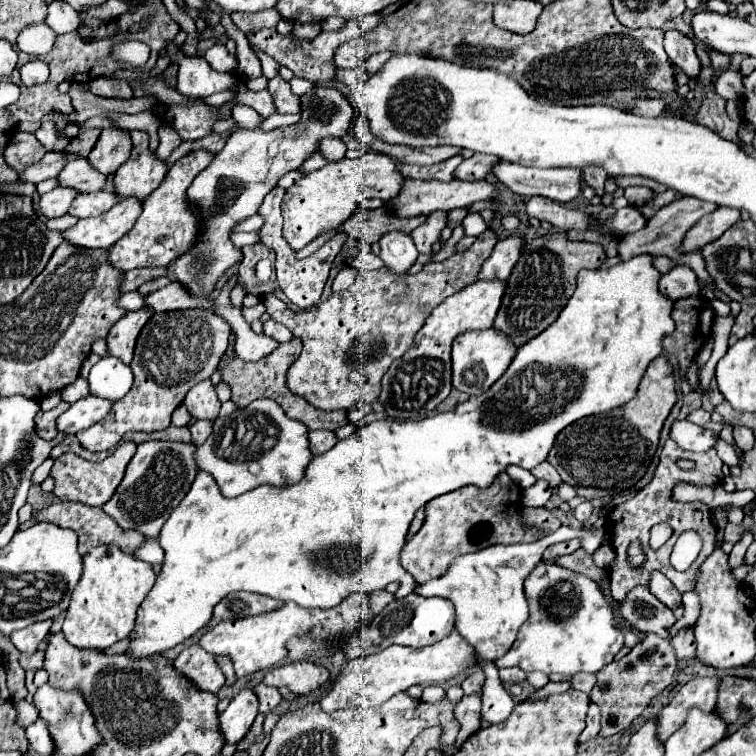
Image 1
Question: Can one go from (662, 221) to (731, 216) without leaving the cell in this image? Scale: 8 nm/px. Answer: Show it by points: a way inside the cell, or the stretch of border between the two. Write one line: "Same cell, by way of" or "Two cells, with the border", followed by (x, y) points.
Two cells, with the border (701, 251), (683, 254), (679, 248), (684, 235), (702, 217), (713, 213), (719, 206)

